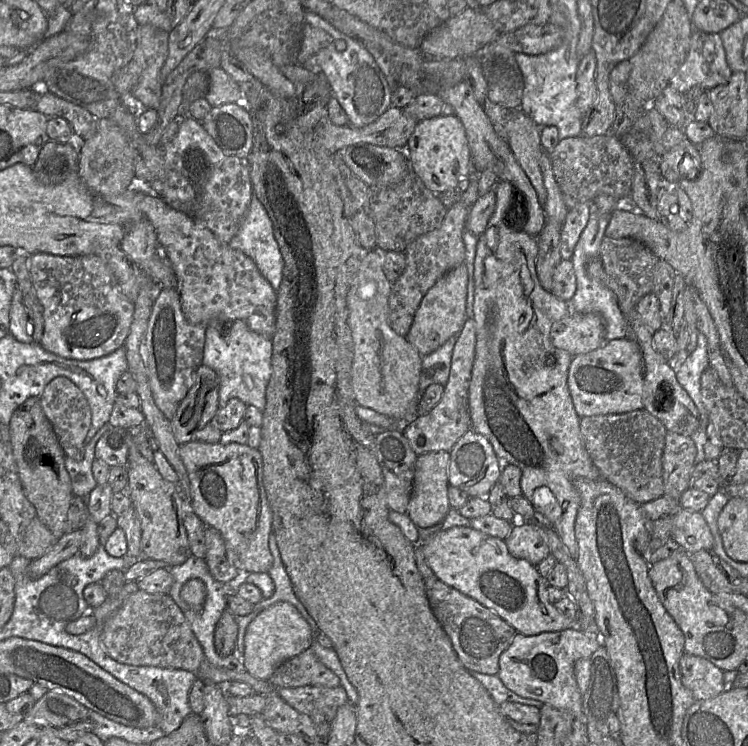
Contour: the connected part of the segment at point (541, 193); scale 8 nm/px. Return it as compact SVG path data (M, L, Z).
M520 109L512 110L506 123L506 140L531 182L544 211L546 191L540 158L545 151L540 141L540 130L541 128Z

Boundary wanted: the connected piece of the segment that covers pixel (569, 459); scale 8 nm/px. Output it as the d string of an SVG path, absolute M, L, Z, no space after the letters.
M499 181L494 187L495 210L485 231L478 236L476 248L473 304L476 346L468 397L471 430L489 440L496 455L504 464L512 464L521 469L522 495L536 511L536 519L532 522L552 527L570 556L576 560L578 545L574 525L580 506L580 496L573 481L597 480L602 477L585 449L580 433L581 418L575 411L567 386L568 370L573 356L565 350L556 348L550 337L552 324L568 316L573 310L569 302L545 291L539 282L536 272L538 241L537 237L523 231L529 215L525 212L522 195L518 194L514 202L515 220L512 217L510 224L509 216L506 225L499 225L511 187L505 181Z

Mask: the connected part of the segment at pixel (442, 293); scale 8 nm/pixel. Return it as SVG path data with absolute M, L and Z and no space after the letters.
M465 263L450 270L432 286L415 314L411 328L406 336L408 342L425 356L431 354L451 337L458 335L467 320L468 272Z

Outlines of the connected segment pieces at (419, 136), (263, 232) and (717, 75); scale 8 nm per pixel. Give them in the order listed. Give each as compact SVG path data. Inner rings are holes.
M438 116L419 122L407 143L405 153L409 165L436 195L453 192L458 183L468 179L473 172L466 131L457 116Z
M253 190L246 216L229 245L250 257L272 288L279 290L284 260L274 237L272 220Z
M696 29L687 57L668 85L680 94L696 86L708 91L727 84L732 74L720 33L704 33Z

